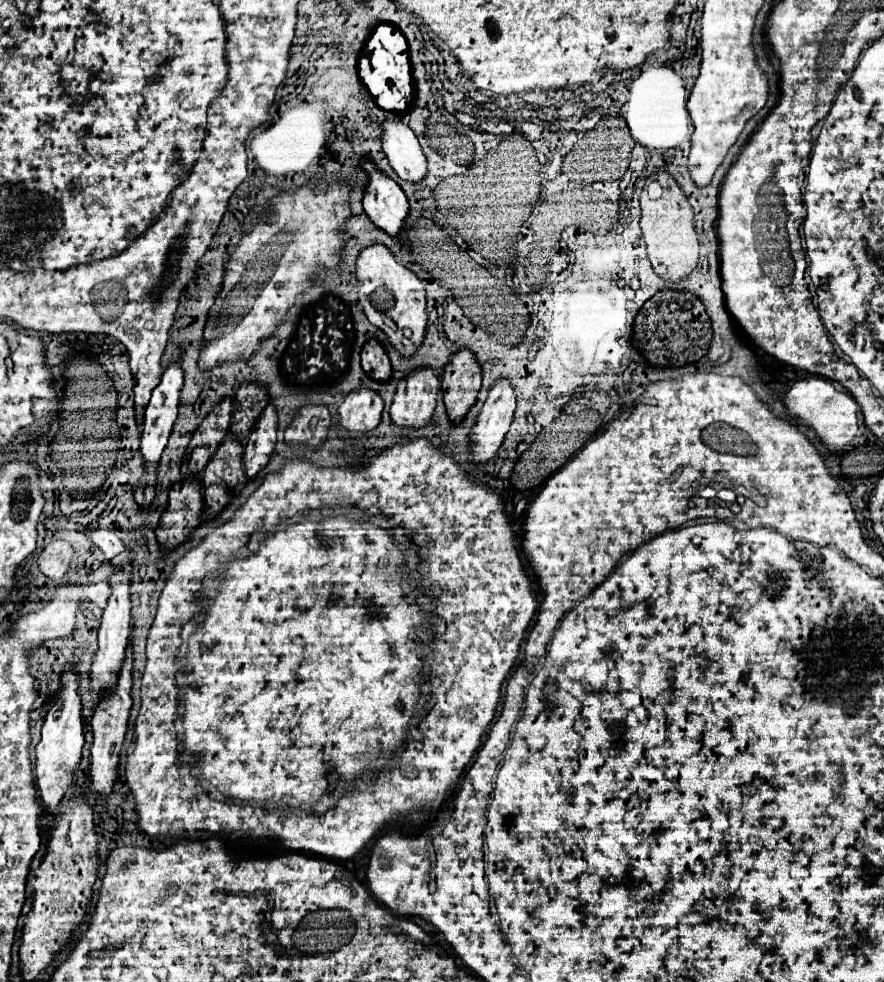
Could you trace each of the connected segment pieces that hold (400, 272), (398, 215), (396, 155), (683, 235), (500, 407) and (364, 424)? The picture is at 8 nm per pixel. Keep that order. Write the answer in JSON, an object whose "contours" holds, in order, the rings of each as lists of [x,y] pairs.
{"contours":[[[[372,245],[364,249],[358,257],[358,281],[360,281],[360,303],[368,321],[382,329],[388,337],[388,343],[402,355],[412,357],[424,341],[428,315],[426,315],[426,297],[422,281],[406,267],[402,267],[388,247]]],[[[362,159],[362,167],[370,175],[370,183],[364,189],[366,215],[378,229],[386,231],[390,237],[398,237],[410,213],[404,191],[368,159]]],[[[388,113],[382,137],[384,153],[398,173],[400,179],[410,183],[420,183],[428,173],[428,161],[414,133],[410,133],[408,125],[400,115]]],[[[666,171],[654,173],[650,177],[650,181],[660,183],[662,197],[656,201],[646,197],[646,193],[642,193],[642,197],[640,197],[640,207],[642,207],[640,227],[642,227],[646,245],[648,245],[648,259],[652,263],[654,273],[658,273],[658,277],[662,277],[670,283],[678,283],[678,281],[686,279],[698,265],[698,239],[696,239],[694,221],[692,221],[694,213],[682,193],[682,189]]],[[[500,379],[488,393],[482,411],[470,431],[470,461],[484,465],[496,457],[514,417],[516,397],[510,381]]],[[[360,387],[348,393],[338,407],[338,427],[350,433],[368,433],[380,423],[382,409],[382,397],[370,389]]]]}

